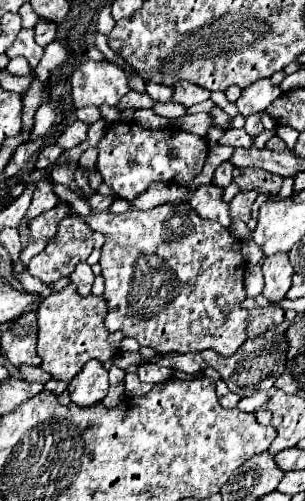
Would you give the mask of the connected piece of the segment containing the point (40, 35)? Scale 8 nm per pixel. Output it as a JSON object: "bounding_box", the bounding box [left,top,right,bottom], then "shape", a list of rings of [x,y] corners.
{"bounding_box":[35,19,59,47],"shape":[[[41,19],[41,21],[35,25],[35,41],[37,41],[41,47],[47,47],[51,41],[55,41],[57,29],[59,29],[59,27],[57,27],[55,23]]]}

